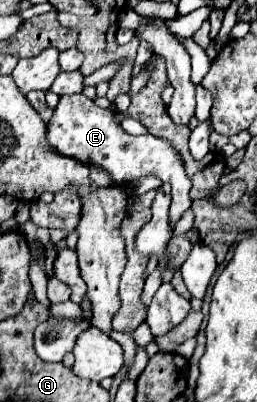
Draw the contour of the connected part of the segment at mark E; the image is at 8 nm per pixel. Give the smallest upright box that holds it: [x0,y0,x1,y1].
[48,93,190,213]

